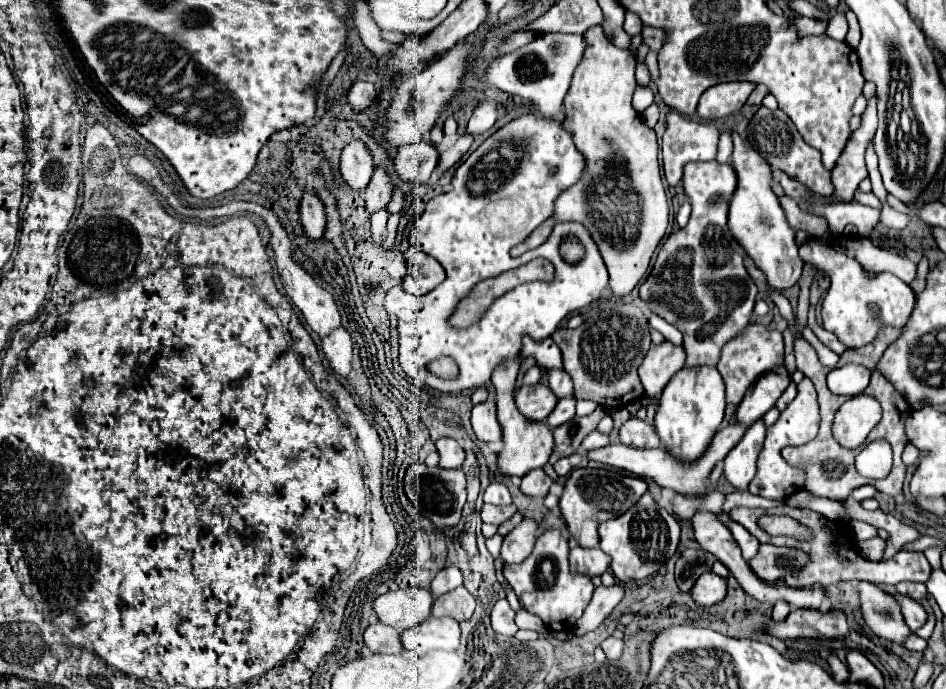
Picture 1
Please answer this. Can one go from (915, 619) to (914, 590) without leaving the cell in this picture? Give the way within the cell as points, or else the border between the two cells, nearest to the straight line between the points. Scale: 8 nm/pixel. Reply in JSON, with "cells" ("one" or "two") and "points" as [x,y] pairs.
{"cells":"two","points":[[894,585],[899,594],[908,596],[909,598],[919,601]]}

